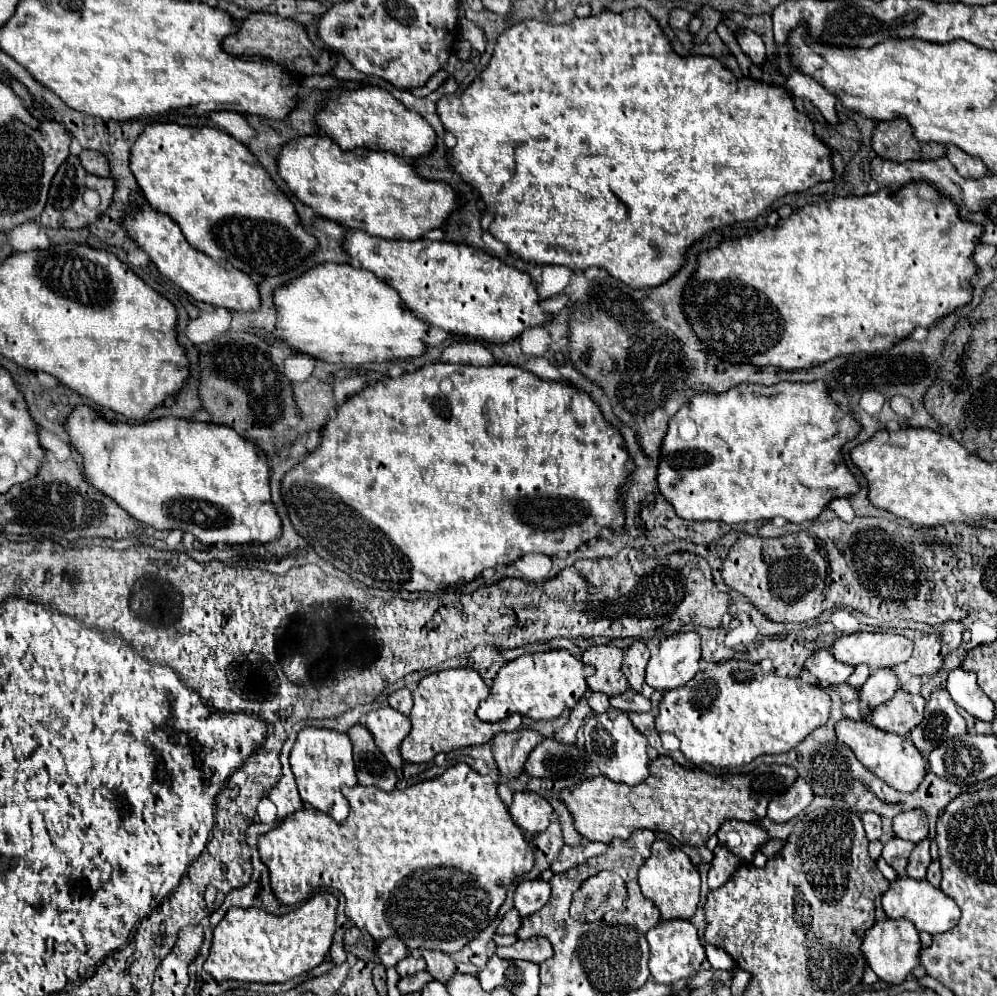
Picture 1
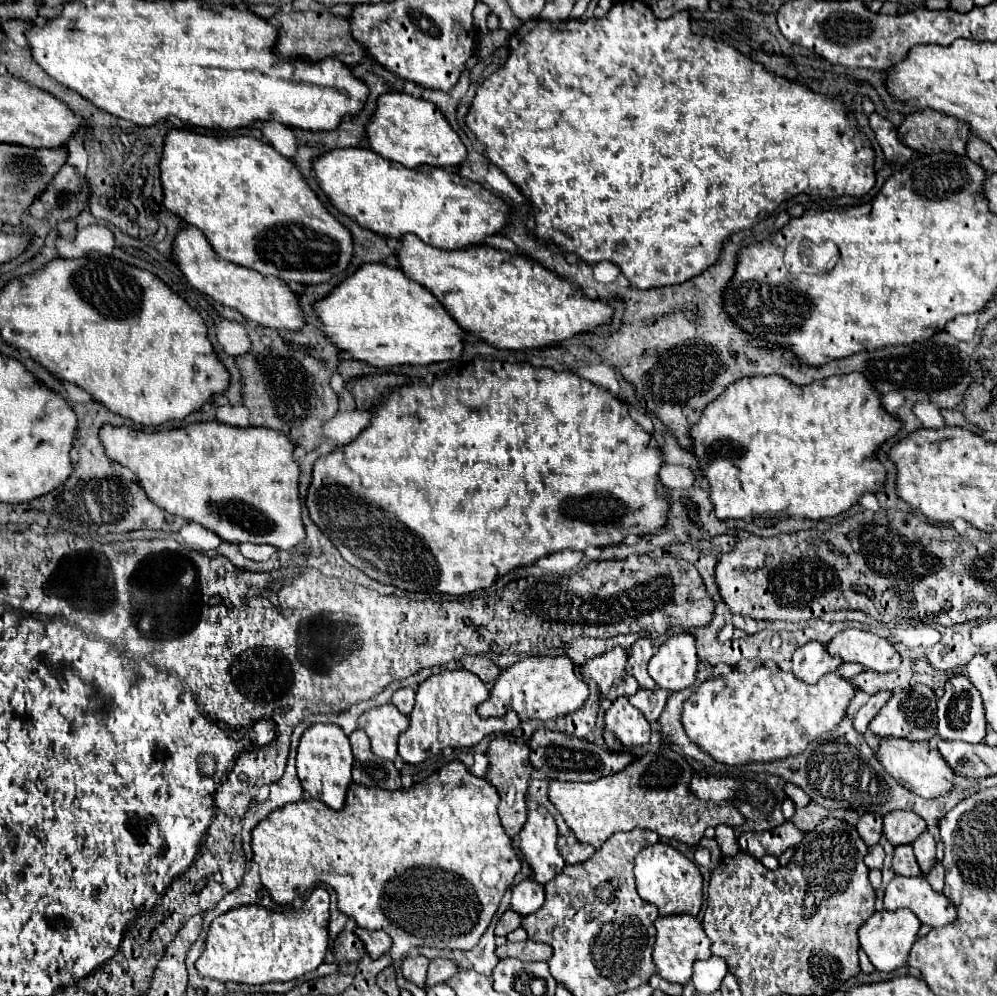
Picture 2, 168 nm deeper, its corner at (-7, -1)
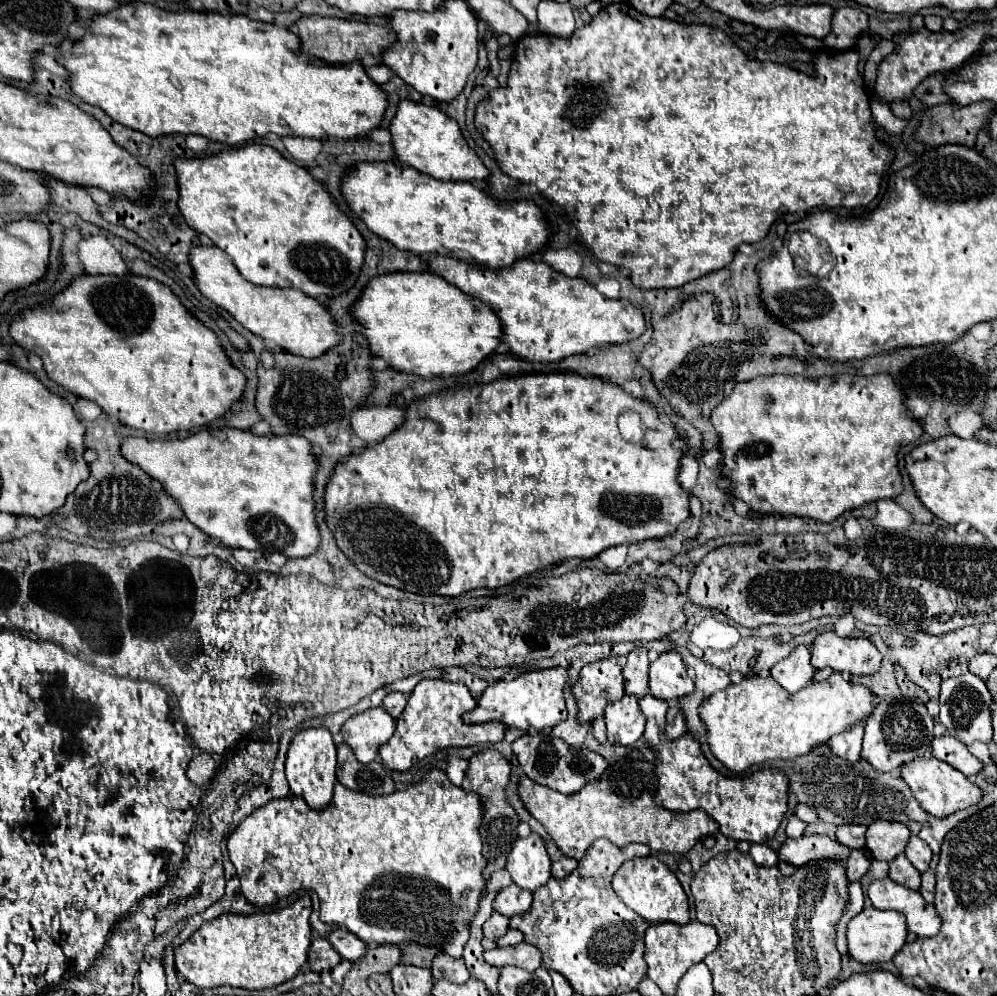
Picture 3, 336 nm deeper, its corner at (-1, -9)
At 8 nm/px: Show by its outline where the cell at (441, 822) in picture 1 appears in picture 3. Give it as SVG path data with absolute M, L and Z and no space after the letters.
M434 768L424 776L424 780L420 780L416 784L410 784L406 790L396 790L388 796L366 796L366 794L354 792L350 788L344 788L342 784L336 784L336 792L334 792L334 798L332 798L332 804L328 806L328 810L314 810L302 798L296 798L296 796L288 796L288 798L282 798L282 800L272 800L266 806L252 812L232 832L232 836L228 838L228 854L230 854L232 864L236 866L236 872L238 872L238 878L240 878L242 892L244 892L246 900L252 902L258 908L274 906L278 900L284 900L298 890L312 890L320 896L322 922L326 922L326 924L346 926L358 938L372 940L380 946L384 946L384 944L400 946L400 944L406 944L406 942L424 940L424 946L440 946L442 952L446 952L448 956L460 958L462 950L464 950L464 946L470 938L470 924L476 918L482 894L486 892L484 870L488 866L488 860L482 856L482 838L480 838L480 832L478 832L482 820L484 820L482 796L478 796L476 792L466 792L460 786L454 786L448 780L444 770Z

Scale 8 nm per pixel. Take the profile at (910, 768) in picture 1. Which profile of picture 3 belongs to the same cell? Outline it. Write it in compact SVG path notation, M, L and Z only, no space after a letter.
M916 758L908 764L904 764L902 780L910 786L918 804L926 812L930 812L938 818L944 818L944 816L948 816L956 810L962 810L970 804L976 804L980 800L980 788L976 788L972 782L968 782L968 778L960 770L952 768L950 764L940 762L936 758Z

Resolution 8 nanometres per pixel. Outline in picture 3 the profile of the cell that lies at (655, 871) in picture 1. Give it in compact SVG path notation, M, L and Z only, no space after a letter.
M646 856L646 858L632 858L620 866L620 870L614 876L612 888L616 890L618 898L638 912L648 922L676 922L676 924L688 924L690 922L690 910L688 910L688 898L676 878L676 874L658 858Z

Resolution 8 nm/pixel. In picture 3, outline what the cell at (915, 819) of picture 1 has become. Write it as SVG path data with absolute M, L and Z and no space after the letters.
M876 820L868 826L866 832L866 848L876 860L894 860L898 854L904 852L910 840L910 828L900 822L890 820Z

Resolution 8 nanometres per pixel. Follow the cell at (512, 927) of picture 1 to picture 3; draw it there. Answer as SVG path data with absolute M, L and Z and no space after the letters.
M492 914L484 924L484 936L490 940L498 940L508 932L508 918L500 914Z

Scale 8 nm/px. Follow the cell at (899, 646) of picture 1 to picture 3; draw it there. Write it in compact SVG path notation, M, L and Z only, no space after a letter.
M834 632L818 634L810 654L814 668L832 668L854 676L872 676L882 664L882 654L868 638L840 638Z

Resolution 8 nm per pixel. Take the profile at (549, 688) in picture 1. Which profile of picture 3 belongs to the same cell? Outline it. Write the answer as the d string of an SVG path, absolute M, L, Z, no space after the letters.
M564 668L534 670L520 674L512 680L498 680L482 692L478 706L472 712L464 714L464 722L482 724L488 720L500 720L510 728L520 728L526 732L540 732L544 728L552 728L558 722L566 720L566 700L564 700L566 682L568 672Z

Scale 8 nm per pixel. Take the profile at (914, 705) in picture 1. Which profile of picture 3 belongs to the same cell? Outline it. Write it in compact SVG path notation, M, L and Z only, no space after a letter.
M916 698L882 700L866 720L862 758L868 760L878 772L894 772L902 764L928 756L934 740L934 718L928 714L926 706Z

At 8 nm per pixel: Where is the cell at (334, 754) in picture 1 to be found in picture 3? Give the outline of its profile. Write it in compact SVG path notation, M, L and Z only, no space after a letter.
M308 728L292 738L286 758L286 778L294 796L304 798L308 806L316 810L328 808L334 796L334 784L338 780L336 780L336 744L326 728Z

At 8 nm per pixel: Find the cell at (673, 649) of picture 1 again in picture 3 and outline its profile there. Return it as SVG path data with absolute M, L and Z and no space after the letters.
M676 650L662 652L650 664L650 694L662 700L674 700L688 696L694 690L694 682L686 672L686 666Z

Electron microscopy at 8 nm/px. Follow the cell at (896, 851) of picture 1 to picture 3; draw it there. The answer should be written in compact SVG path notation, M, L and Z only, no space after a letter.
M904 854L896 856L896 860L890 862L890 880L894 880L896 884L902 884L906 888L918 890L920 888L920 872L908 862L908 858Z

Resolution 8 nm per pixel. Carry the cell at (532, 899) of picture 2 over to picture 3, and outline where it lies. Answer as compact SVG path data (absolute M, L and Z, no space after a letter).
M516 884L502 888L494 900L494 910L502 916L508 916L508 918L528 912L530 906L532 906L532 892L520 888Z

